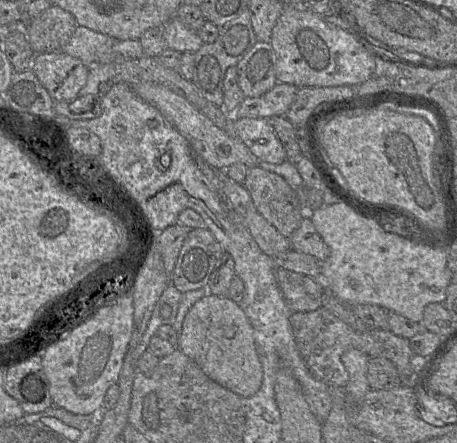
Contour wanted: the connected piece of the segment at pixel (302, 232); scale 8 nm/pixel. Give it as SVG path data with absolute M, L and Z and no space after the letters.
M307 214L289 240L291 249L311 255L321 263L329 256L329 247L324 243Z

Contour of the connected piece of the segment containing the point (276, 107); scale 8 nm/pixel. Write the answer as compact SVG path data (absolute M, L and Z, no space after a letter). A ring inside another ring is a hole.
M277 82L270 91L260 97L245 97L231 116L233 119L269 119L274 116L285 116L297 90L298 88L294 85Z

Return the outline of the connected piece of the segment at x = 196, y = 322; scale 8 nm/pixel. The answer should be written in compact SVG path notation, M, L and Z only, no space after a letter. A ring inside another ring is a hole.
M207 294L186 314L177 348L192 359L213 381L242 398L258 392L263 367L254 342L253 327L240 305L229 297Z

